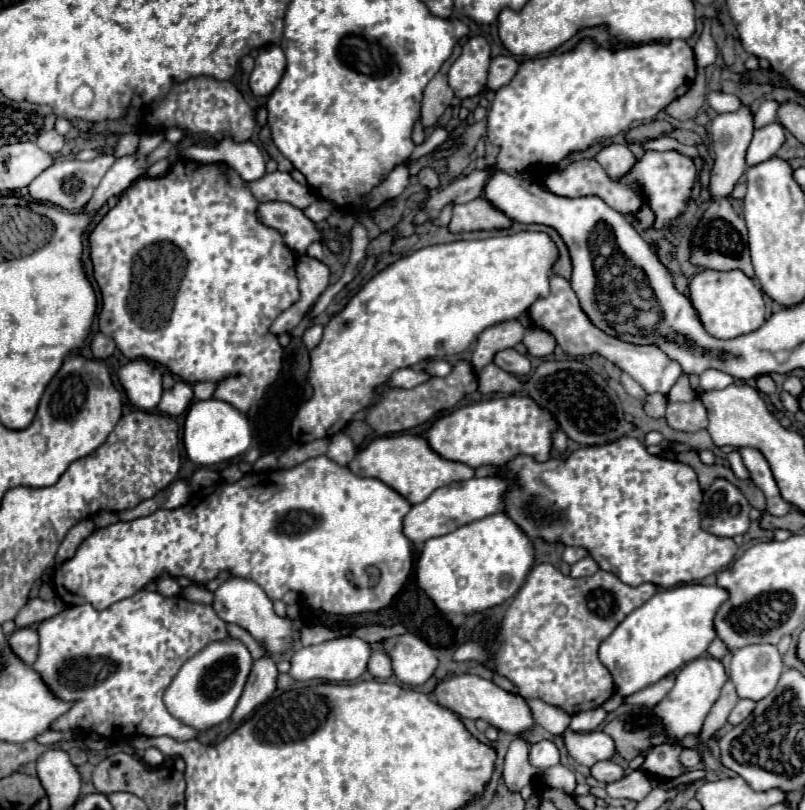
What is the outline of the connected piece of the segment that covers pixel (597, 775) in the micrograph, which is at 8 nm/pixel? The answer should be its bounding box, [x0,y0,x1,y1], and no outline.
[591,760,625,782]

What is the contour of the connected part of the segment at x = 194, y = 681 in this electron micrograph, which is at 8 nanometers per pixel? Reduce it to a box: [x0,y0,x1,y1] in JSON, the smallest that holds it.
[163,638,253,732]

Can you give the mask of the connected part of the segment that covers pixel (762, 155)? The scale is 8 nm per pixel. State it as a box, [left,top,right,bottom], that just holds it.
[747,122,785,166]

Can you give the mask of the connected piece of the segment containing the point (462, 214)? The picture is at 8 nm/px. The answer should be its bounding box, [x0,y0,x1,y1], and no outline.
[448,196,511,233]

